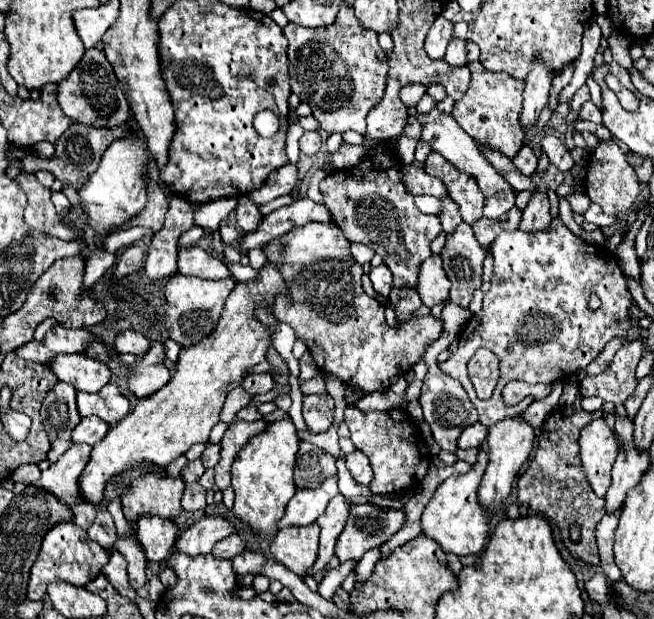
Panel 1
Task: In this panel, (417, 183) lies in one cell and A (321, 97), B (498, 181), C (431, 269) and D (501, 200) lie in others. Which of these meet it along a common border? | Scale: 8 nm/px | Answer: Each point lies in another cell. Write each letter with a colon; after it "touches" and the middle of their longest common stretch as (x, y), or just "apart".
A: apart
B: apart
C: apart
D: apart

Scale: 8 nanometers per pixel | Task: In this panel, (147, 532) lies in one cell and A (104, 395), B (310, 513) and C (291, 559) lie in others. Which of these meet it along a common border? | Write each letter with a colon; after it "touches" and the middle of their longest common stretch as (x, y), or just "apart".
A: apart
B: apart
C: apart

